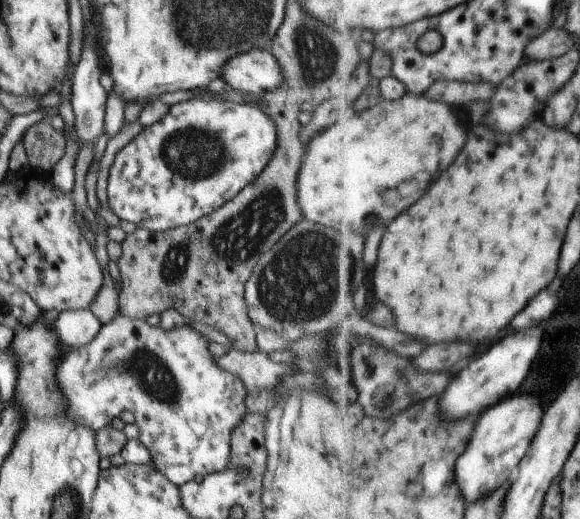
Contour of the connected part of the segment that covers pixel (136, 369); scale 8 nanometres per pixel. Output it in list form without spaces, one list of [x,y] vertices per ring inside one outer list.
[[[120,313],[115,316],[109,323],[103,324],[97,335],[87,343],[78,348],[64,349],[61,357],[58,359],[57,383],[59,389],[63,391],[63,395],[67,395],[69,411],[71,417],[80,424],[85,424],[90,427],[94,433],[100,430],[103,426],[110,425],[111,419],[117,416],[121,411],[129,411],[133,415],[134,424],[138,427],[138,440],[148,449],[150,453],[150,463],[168,482],[171,482],[177,487],[183,485],[185,482],[193,480],[195,475],[206,475],[229,469],[230,467],[230,433],[235,426],[239,425],[245,414],[247,414],[246,407],[244,406],[244,397],[246,391],[240,379],[231,375],[228,371],[219,368],[211,352],[208,350],[208,340],[200,335],[196,330],[189,327],[188,324],[178,325],[171,329],[164,330],[161,326],[151,326],[147,324],[146,320],[129,319],[122,316]]]

